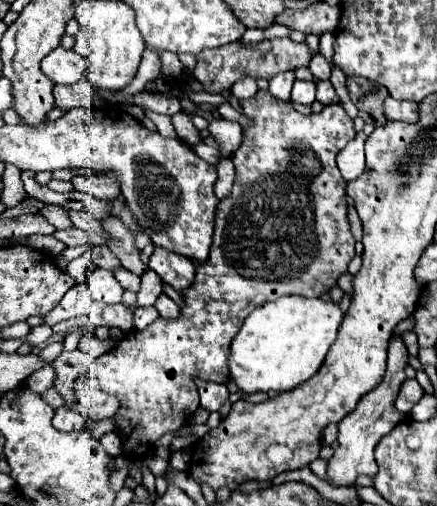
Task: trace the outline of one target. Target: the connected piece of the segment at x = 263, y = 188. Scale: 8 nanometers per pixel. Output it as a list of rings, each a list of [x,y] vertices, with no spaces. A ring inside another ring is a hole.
[[[258,91],[256,97],[252,99],[242,99],[240,107],[244,111],[244,115],[248,119],[252,119],[250,127],[244,127],[244,139],[242,145],[232,153],[232,163],[236,167],[236,179],[234,179],[234,187],[230,191],[228,197],[220,199],[218,207],[216,207],[216,227],[214,227],[214,241],[210,247],[210,255],[204,263],[196,263],[196,275],[194,275],[194,283],[182,291],[182,303],[180,303],[180,315],[176,319],[164,319],[158,317],[152,325],[148,325],[146,329],[138,331],[132,329],[126,333],[124,341],[118,343],[116,349],[104,353],[102,357],[96,359],[96,377],[98,377],[98,385],[100,389],[106,389],[106,393],[112,393],[120,399],[120,409],[116,419],[116,433],[122,439],[122,451],[124,457],[128,459],[138,459],[138,451],[144,451],[146,445],[156,443],[164,433],[168,431],[176,431],[180,429],[188,417],[200,407],[200,399],[198,399],[198,387],[196,383],[192,383],[192,377],[204,379],[204,381],[212,381],[212,383],[226,383],[228,381],[228,357],[230,357],[230,343],[234,339],[234,335],[240,331],[242,321],[260,305],[274,301],[276,297],[282,295],[306,295],[306,297],[320,297],[322,293],[326,293],[332,285],[336,285],[336,279],[346,273],[350,259],[354,257],[354,237],[350,233],[350,225],[346,219],[346,181],[342,179],[338,167],[336,167],[336,155],[356,137],[356,129],[354,129],[354,121],[344,113],[342,105],[326,105],[320,113],[312,113],[312,115],[302,115],[294,109],[292,101],[280,101],[276,99],[270,91]]]

